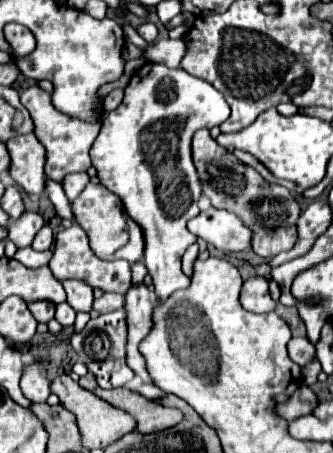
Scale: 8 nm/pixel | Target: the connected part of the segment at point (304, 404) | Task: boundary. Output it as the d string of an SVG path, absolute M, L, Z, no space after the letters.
M303 384L285 402L275 404L275 414L283 416L283 420L293 420L303 414L311 414L315 406L317 406L315 394Z

